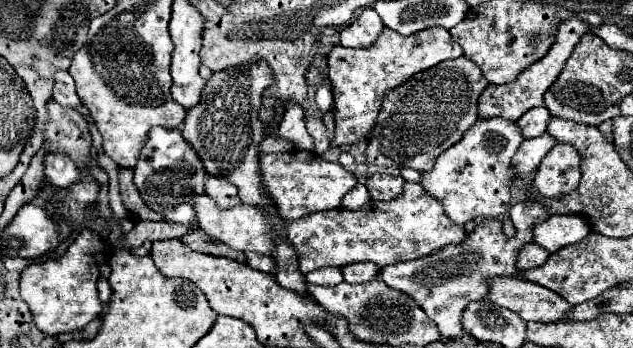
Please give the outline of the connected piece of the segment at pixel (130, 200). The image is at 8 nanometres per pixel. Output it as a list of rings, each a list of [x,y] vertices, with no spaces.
[[[121,169],[121,175],[119,175],[119,185],[121,185],[121,199],[123,199],[123,205],[133,211],[139,219],[161,219],[155,211],[151,211],[143,199],[139,197],[139,191],[133,183],[133,171],[127,171],[127,169]]]

